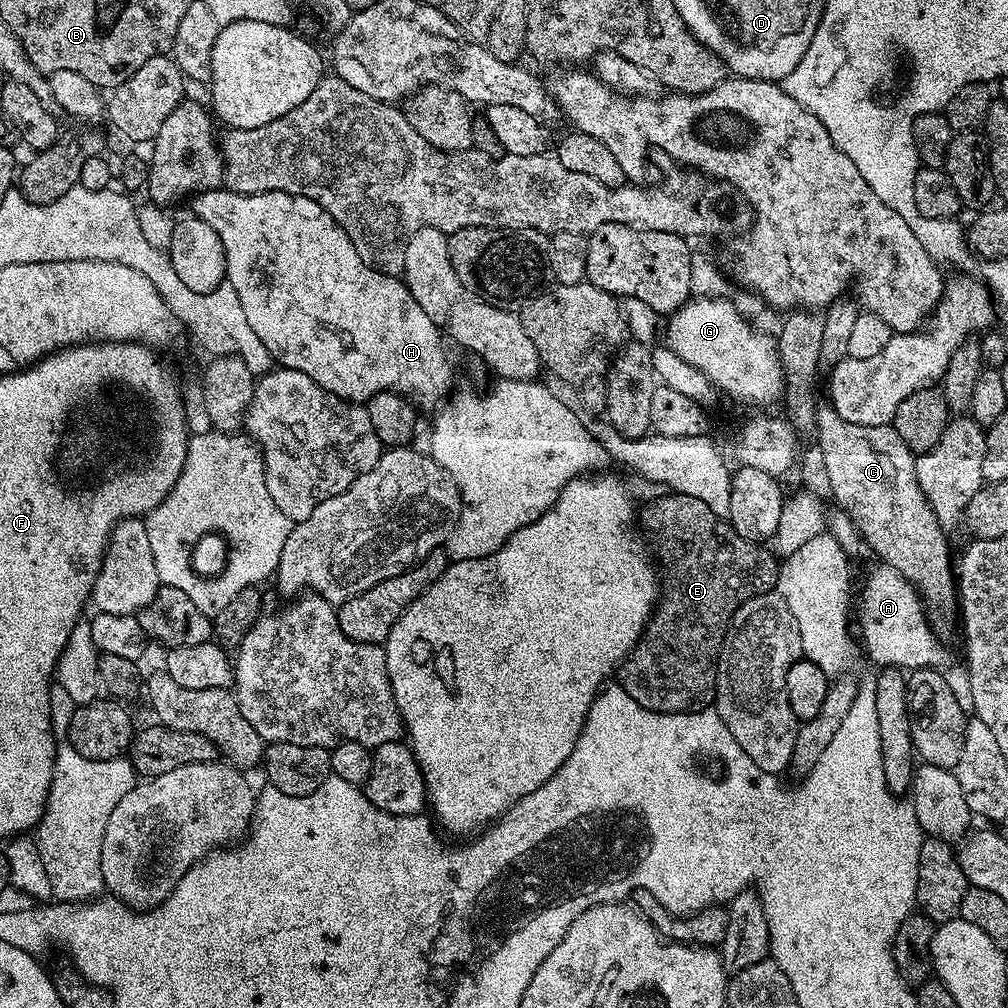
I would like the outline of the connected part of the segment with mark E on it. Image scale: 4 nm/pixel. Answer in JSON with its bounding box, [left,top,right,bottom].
[618,491,781,714]

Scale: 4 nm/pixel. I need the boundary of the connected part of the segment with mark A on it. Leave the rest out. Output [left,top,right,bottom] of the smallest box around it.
[860,564,948,669]

